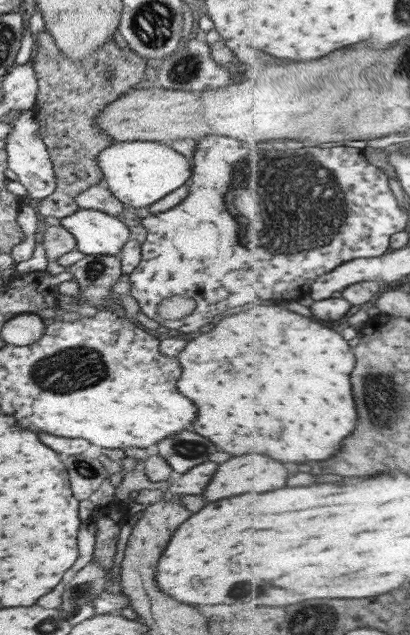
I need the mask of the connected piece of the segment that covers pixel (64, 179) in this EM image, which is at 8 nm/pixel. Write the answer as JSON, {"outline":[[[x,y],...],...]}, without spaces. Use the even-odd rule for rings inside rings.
{"outline":[[[44,29],[37,33],[36,53],[29,63],[32,65],[36,84],[38,85],[33,110],[39,123],[41,139],[48,151],[54,176],[56,177],[55,189],[47,197],[38,200],[36,212],[41,218],[56,217],[60,220],[79,209],[74,200],[78,193],[102,180],[102,173],[97,165],[96,155],[102,149],[113,144],[115,140],[105,136],[100,129],[96,129],[94,119],[108,103],[117,99],[119,95],[127,90],[133,89],[131,87],[143,79],[146,60],[132,50],[120,48],[113,40],[107,40],[92,53],[87,63],[71,63],[71,61],[65,60],[65,55],[60,52],[49,32]]]}

